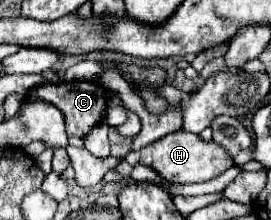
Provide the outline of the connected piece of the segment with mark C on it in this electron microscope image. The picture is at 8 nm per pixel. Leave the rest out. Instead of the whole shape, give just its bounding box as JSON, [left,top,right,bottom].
[28,80,108,138]

